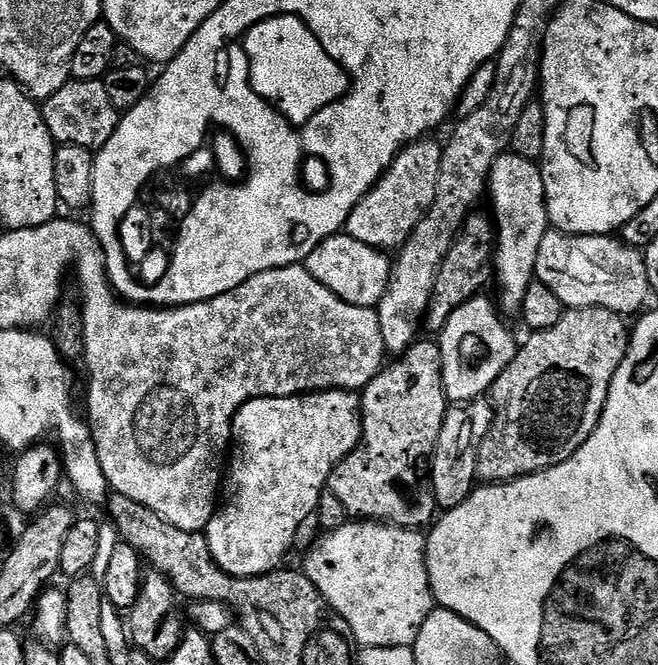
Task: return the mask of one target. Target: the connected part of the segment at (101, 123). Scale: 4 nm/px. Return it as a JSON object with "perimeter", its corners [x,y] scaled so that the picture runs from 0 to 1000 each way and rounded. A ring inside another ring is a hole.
{"perimeter":[[[106,119],[85,141],[65,152],[64,167],[70,189],[87,218],[111,217],[141,226],[150,226],[161,214],[167,214],[184,177],[173,153],[167,153],[161,143],[157,120]]]}

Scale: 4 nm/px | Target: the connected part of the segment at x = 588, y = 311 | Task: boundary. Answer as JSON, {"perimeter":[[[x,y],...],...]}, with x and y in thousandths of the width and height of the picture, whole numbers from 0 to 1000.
{"perimeter":[[[866,463],[836,496],[807,501],[804,511],[786,522],[775,550],[763,556],[745,585],[748,618],[758,623],[760,632],[748,629],[754,644],[745,641],[726,677],[725,723],[766,728],[790,716],[828,710],[865,692],[892,665],[909,641],[930,570],[954,525],[957,493],[948,489],[948,481],[944,471],[919,463]]]}

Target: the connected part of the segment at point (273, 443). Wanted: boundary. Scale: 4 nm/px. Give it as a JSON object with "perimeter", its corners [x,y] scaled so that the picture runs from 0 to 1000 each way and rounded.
{"perimeter":[[[503,583],[498,589],[471,589],[453,595],[400,595],[391,602],[375,602],[353,629],[353,665],[350,674],[350,696],[343,704],[343,720],[337,728],[337,756],[328,765],[328,774],[313,795],[319,833],[325,845],[343,863],[351,866],[403,866],[427,853],[436,830],[445,829],[447,803],[453,803],[453,791],[476,774],[486,753],[486,746],[498,732],[502,713],[532,684],[547,666],[547,595],[538,589],[526,589],[520,583]]]}

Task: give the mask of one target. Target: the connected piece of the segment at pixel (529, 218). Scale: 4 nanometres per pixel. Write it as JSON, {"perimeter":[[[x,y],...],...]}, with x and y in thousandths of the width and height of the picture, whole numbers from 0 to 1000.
{"perimeter":[[[783,232],[760,233],[740,263],[739,289],[748,293],[745,319],[754,346],[751,421],[760,426],[757,463],[767,477],[777,478],[789,471],[793,448],[799,448],[799,436],[812,426],[818,370],[824,370],[824,358],[836,347],[821,247]]]}

